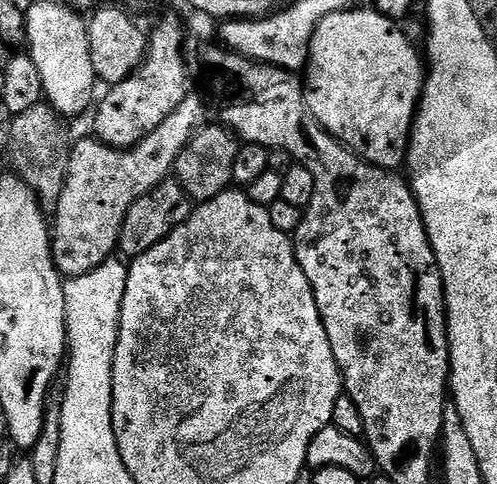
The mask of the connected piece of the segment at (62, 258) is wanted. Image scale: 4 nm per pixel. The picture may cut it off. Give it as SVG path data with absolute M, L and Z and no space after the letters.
M187 96L153 134L144 136L143 141L132 148L110 148L98 138L76 139L72 143L65 190L61 202L53 209L51 238L55 267L64 277L89 274L89 270L101 266L101 262L112 259L119 247L121 226L125 214L129 214L129 206L172 175L181 150L185 150L192 136L208 123L208 105L203 105L197 96Z

